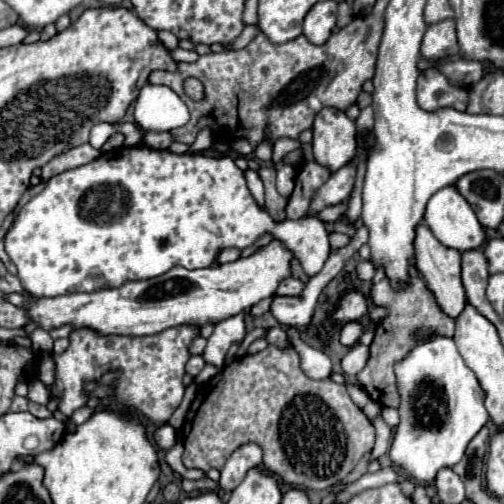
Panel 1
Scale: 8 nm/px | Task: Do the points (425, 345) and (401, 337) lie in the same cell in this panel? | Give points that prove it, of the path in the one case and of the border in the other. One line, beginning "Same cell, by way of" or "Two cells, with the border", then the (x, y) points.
Two cells, with the border (396, 377), (394, 375), (394, 365), (400, 359), (403, 359), (406, 353), (414, 347), (415, 332), (417, 330), (436, 332), (438, 335), (453, 338)

